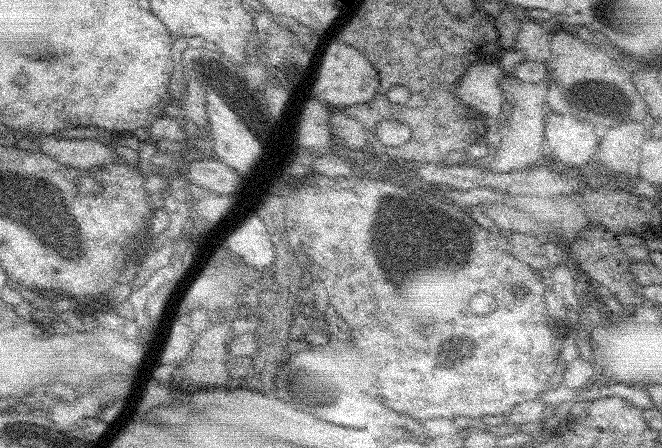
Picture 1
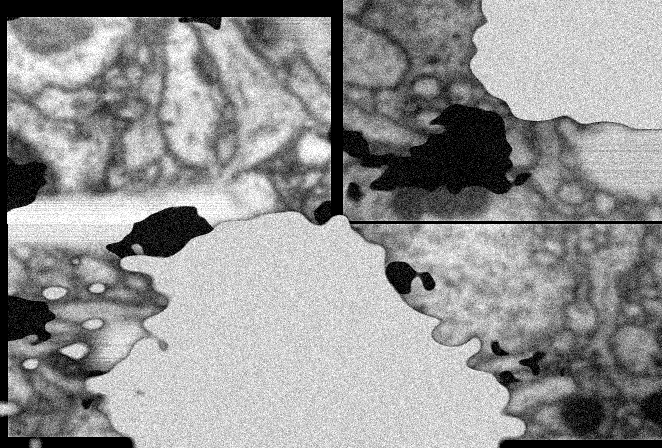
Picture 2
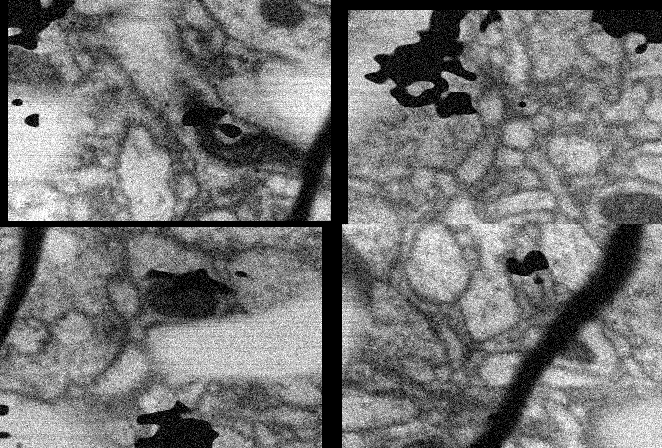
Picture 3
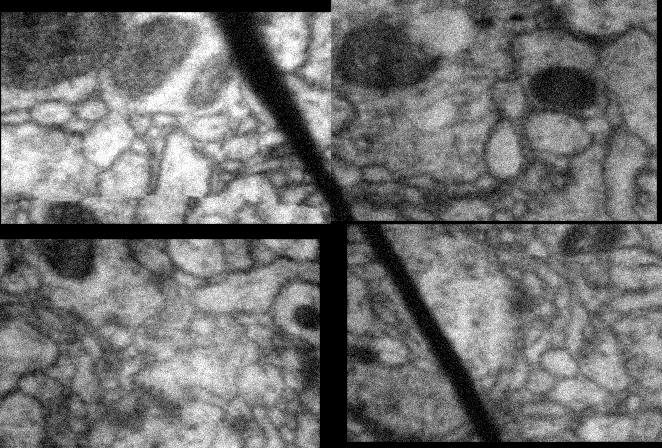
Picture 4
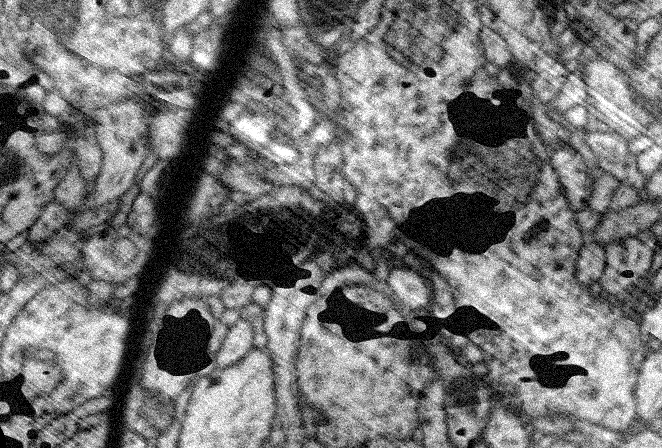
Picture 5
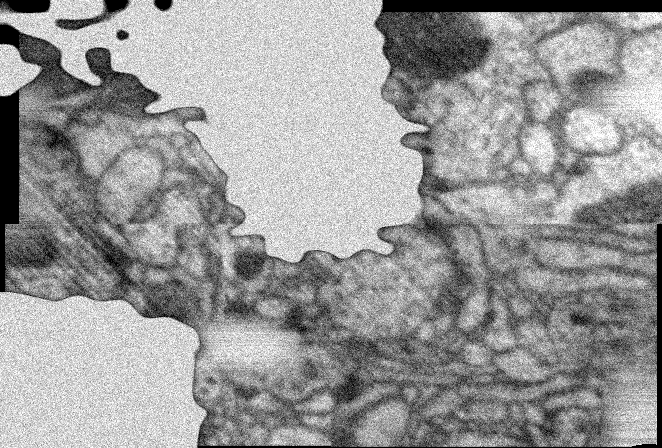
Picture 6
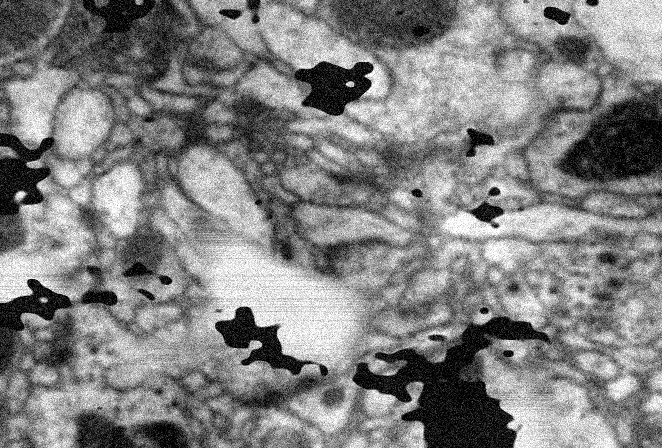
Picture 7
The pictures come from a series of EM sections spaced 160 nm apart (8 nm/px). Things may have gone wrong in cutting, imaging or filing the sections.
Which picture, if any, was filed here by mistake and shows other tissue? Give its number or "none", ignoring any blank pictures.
5

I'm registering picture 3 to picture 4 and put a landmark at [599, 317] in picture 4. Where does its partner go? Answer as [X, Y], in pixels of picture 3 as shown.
[554, 86]

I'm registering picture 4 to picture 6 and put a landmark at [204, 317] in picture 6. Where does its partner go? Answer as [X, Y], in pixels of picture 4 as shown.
[261, 321]

